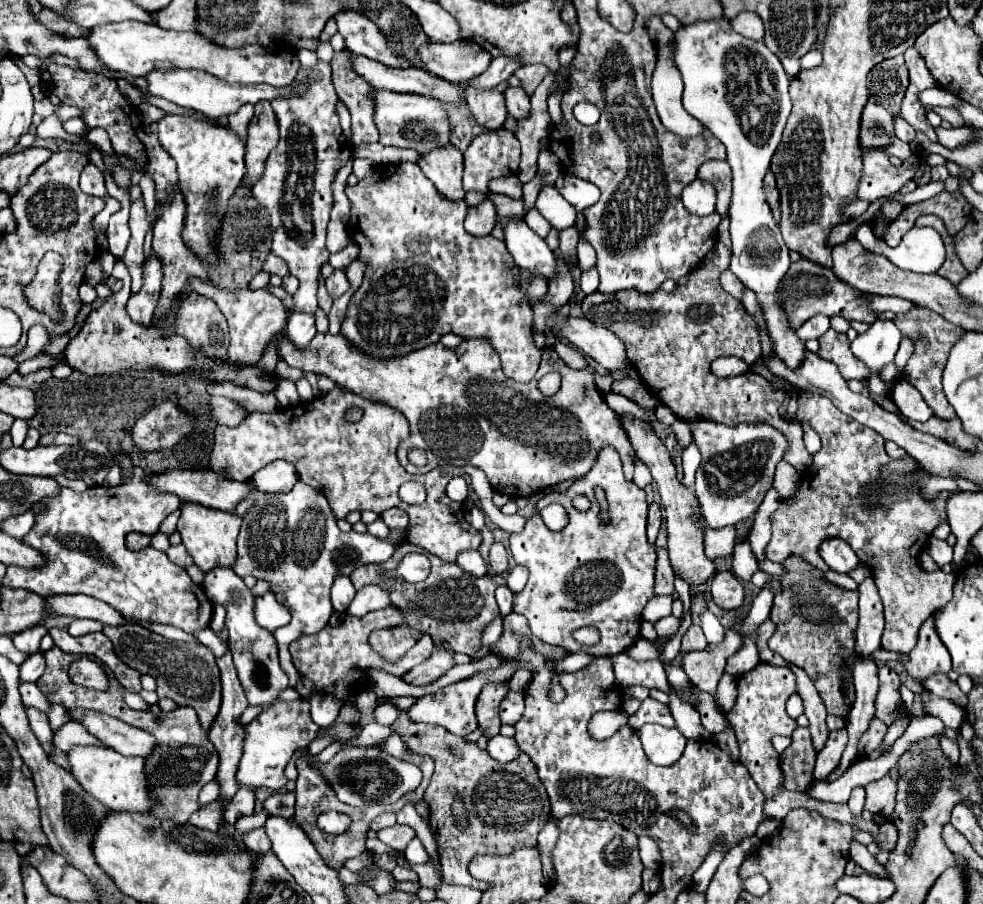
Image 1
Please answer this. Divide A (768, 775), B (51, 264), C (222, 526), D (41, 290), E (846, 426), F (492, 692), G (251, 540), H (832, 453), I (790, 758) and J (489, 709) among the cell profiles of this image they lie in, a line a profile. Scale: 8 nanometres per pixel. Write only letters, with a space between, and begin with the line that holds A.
A
B D
C
E H
F J
G
I

